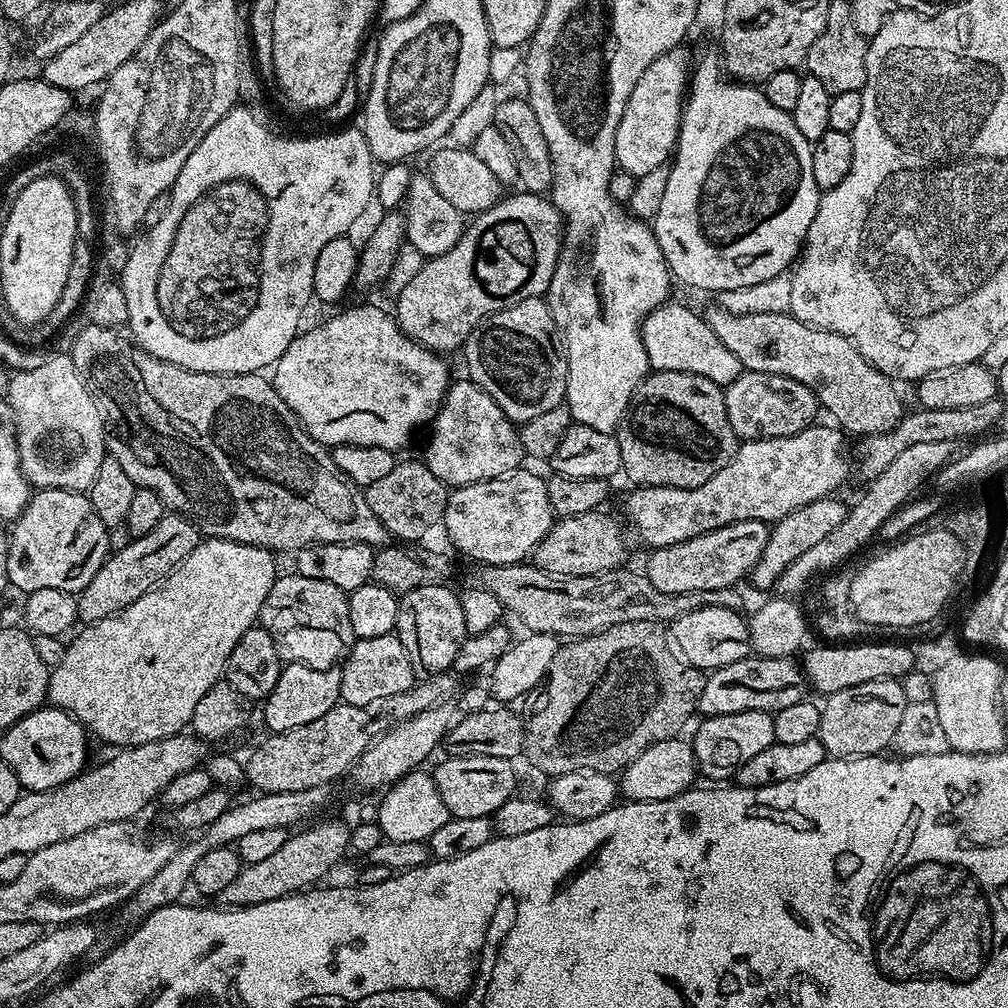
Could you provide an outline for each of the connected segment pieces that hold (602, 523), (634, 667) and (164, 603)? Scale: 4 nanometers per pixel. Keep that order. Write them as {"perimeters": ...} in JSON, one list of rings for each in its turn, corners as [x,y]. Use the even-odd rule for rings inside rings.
{"perimeters":[[[[604,510],[559,517],[552,528],[536,547],[534,563],[536,567],[550,574],[563,576],[593,576],[625,567],[624,555],[628,544],[624,541],[624,532],[620,524]]],[[[654,620],[622,622],[592,636],[573,639],[554,654],[532,713],[524,720],[526,757],[548,778],[582,770],[619,774],[654,742],[683,733],[684,723],[697,715],[705,679],[705,673],[689,664],[674,647],[665,625]]],[[[201,539],[200,545],[161,584],[156,585],[146,594],[142,594],[142,598],[138,598],[138,602],[126,606],[121,612],[110,618],[102,618],[93,624],[84,624],[67,641],[62,662],[58,662],[51,669],[48,677],[47,703],[51,707],[62,709],[63,712],[69,712],[75,720],[84,725],[95,739],[97,736],[98,739],[105,740],[108,744],[116,743],[117,749],[137,748],[146,742],[158,742],[162,738],[181,735],[191,725],[194,709],[198,706],[199,700],[206,695],[206,690],[210,690],[210,686],[221,683],[224,667],[230,658],[230,652],[234,650],[234,646],[238,646],[238,638],[242,638],[242,634],[246,634],[246,630],[253,628],[259,621],[262,602],[266,602],[266,594],[270,594],[274,582],[278,579],[275,559],[277,560],[277,557],[266,548],[239,544],[233,540]]]]}

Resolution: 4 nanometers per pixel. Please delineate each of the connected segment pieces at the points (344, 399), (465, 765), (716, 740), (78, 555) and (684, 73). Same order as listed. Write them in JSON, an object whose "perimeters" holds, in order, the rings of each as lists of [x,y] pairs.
{"perimeters":[[[[364,304],[361,308],[350,308],[338,316],[332,316],[329,320],[321,322],[317,328],[301,331],[290,342],[290,346],[282,354],[282,358],[274,365],[274,383],[282,402],[290,406],[290,410],[298,417],[304,429],[314,437],[319,444],[325,446],[335,446],[337,444],[353,444],[354,446],[382,446],[386,450],[395,453],[399,448],[404,448],[412,440],[416,428],[431,425],[435,420],[438,410],[444,405],[444,397],[448,395],[450,379],[448,380],[448,364],[443,355],[438,352],[431,352],[418,340],[412,340],[400,329],[396,323],[395,315],[391,311],[383,312],[380,308],[375,308],[372,304]]],[[[448,756],[437,768],[431,769],[438,794],[446,802],[449,817],[491,817],[517,791],[516,768],[512,760],[489,756]]],[[[750,710],[738,714],[722,714],[709,716],[699,721],[696,728],[696,737],[691,737],[692,750],[696,754],[696,767],[701,773],[709,776],[709,781],[724,782],[727,778],[735,777],[736,772],[754,754],[762,754],[770,745],[776,743],[774,738],[774,722],[772,716],[766,712]]],[[[61,488],[33,491],[8,536],[8,582],[20,594],[34,590],[66,590],[79,594],[108,559],[109,529],[94,514],[87,495]]],[[[683,47],[672,49],[662,54],[638,78],[638,86],[634,86],[634,94],[630,94],[630,102],[626,102],[626,110],[622,114],[622,122],[618,122],[616,131],[616,163],[619,171],[629,172],[634,178],[650,174],[650,170],[665,167],[669,163],[676,147],[676,141],[680,139],[680,119],[684,117],[686,93],[690,88],[690,64],[688,68],[688,56]]]]}

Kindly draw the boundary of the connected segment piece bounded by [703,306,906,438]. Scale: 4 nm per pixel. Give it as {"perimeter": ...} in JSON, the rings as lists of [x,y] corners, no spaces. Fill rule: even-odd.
{"perimeter":[[[713,306],[709,312],[705,311],[703,313],[704,321],[710,326],[710,330],[714,330],[714,334],[718,334],[718,338],[728,350],[733,351],[734,356],[738,358],[740,362],[741,369],[747,370],[749,372],[769,372],[770,374],[782,374],[786,378],[794,378],[794,382],[802,382],[802,386],[806,386],[810,389],[813,394],[816,395],[817,401],[833,416],[835,423],[839,425],[845,433],[851,434],[853,432],[856,438],[863,438],[865,436],[873,436],[879,432],[888,432],[892,427],[894,427],[898,421],[900,421],[901,416],[905,415],[906,407],[900,401],[900,396],[896,393],[897,385],[886,375],[884,372],[880,372],[876,367],[874,367],[866,357],[859,352],[852,345],[851,342],[844,336],[839,336],[833,332],[828,332],[824,328],[813,328],[810,324],[803,324],[802,321],[797,318],[797,316],[791,315],[788,312],[779,312],[778,314],[733,314],[732,312],[727,312],[725,308],[719,306]]]}

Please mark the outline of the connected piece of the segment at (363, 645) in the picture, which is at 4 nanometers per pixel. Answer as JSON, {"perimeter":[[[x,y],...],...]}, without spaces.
{"perimeter":[[[399,635],[357,639],[348,650],[348,659],[340,668],[340,699],[350,706],[370,706],[370,702],[394,698],[394,694],[402,694],[402,690],[410,690],[410,686],[417,683],[418,675],[416,676],[415,671],[417,672],[417,669],[414,667],[412,653],[408,651],[407,643]]]}

